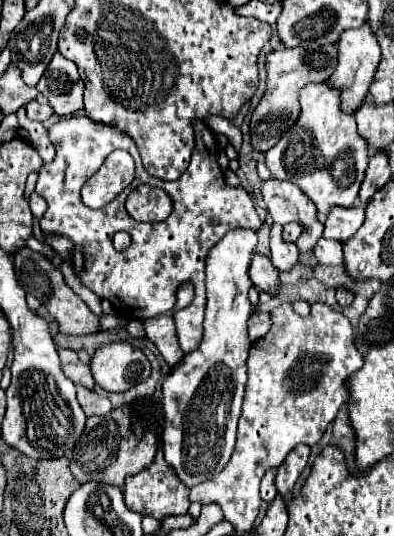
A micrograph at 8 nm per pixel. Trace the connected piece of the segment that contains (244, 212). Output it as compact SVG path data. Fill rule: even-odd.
M70 116L70 118L60 118L50 130L50 142L54 144L56 148L56 158L50 162L50 164L42 164L40 168L40 176L38 176L38 182L36 182L36 192L46 200L48 204L48 210L44 212L42 220L40 220L40 226L44 230L44 234L62 234L66 238L70 238L70 242L74 244L74 250L72 250L72 268L76 272L76 276L82 280L82 284L86 288L90 288L96 296L100 298L106 298L112 302L112 306L122 312L124 316L128 318L138 318L138 320L146 320L146 318L154 318L154 316L160 316L160 314L166 314L166 312L172 312L172 318L176 322L176 334L178 334L178 342L180 342L180 348L188 354L192 350L198 348L200 340L202 340L202 322L204 322L204 308L206 308L206 290L204 290L204 260L206 260L206 254L208 250L232 228L236 226L244 226L244 228L252 228L252 230L258 230L262 226L260 218L258 218L258 212L254 208L254 202L250 198L250 194L238 186L230 186L226 184L224 180L224 174L220 170L220 164L218 164L218 142L216 142L216 136L214 132L208 128L208 124L204 124L204 120L192 120L192 128L194 128L194 138L196 138L196 146L192 150L192 160L190 160L190 166L186 168L186 172L178 178L178 180L172 180L172 182L166 182L166 180L160 180L160 178L154 178L150 176L144 166L142 166L142 160L140 160L140 154L138 154L138 148L136 148L136 142L132 140L130 134L126 134L124 130L112 126L112 124L104 124L104 122L96 122L88 116ZM116 148L124 148L128 150L132 156L134 156L134 162L136 162L136 178L134 182L124 188L112 202L108 202L104 208L88 208L82 198L80 198L80 190L82 186L86 184L86 180L98 172L98 168L104 164L104 160L108 158L108 154ZM140 184L150 184L150 186L158 186L162 188L170 198L172 198L172 214L162 220L162 222L136 222L124 208L124 202L126 202L126 196ZM116 232L128 232L132 242L126 250L122 252L116 252L114 246L112 246L112 238ZM192 280L194 288L196 288L196 294L194 294L194 302L188 306L188 308L182 308L182 310L174 310L174 304L176 304L176 290L182 282L188 282Z

